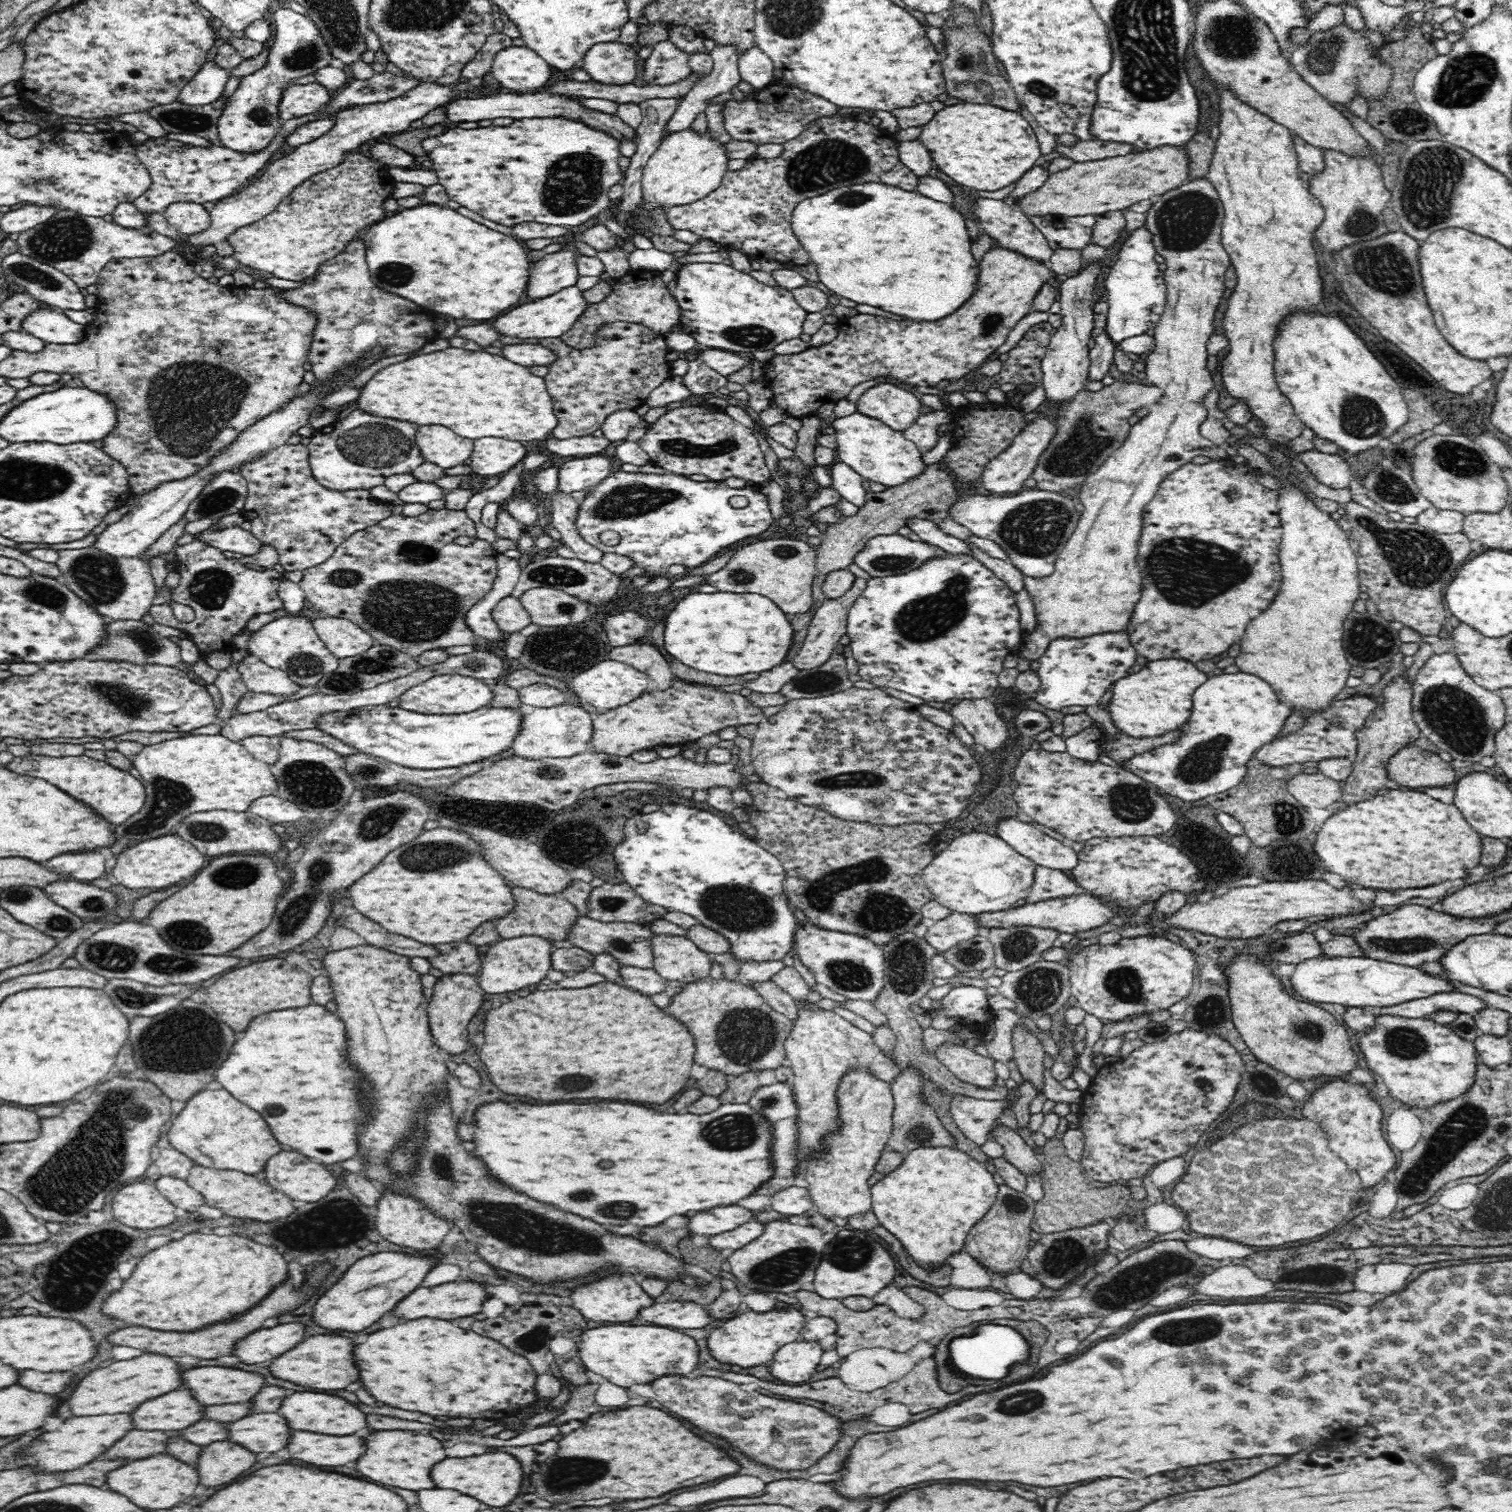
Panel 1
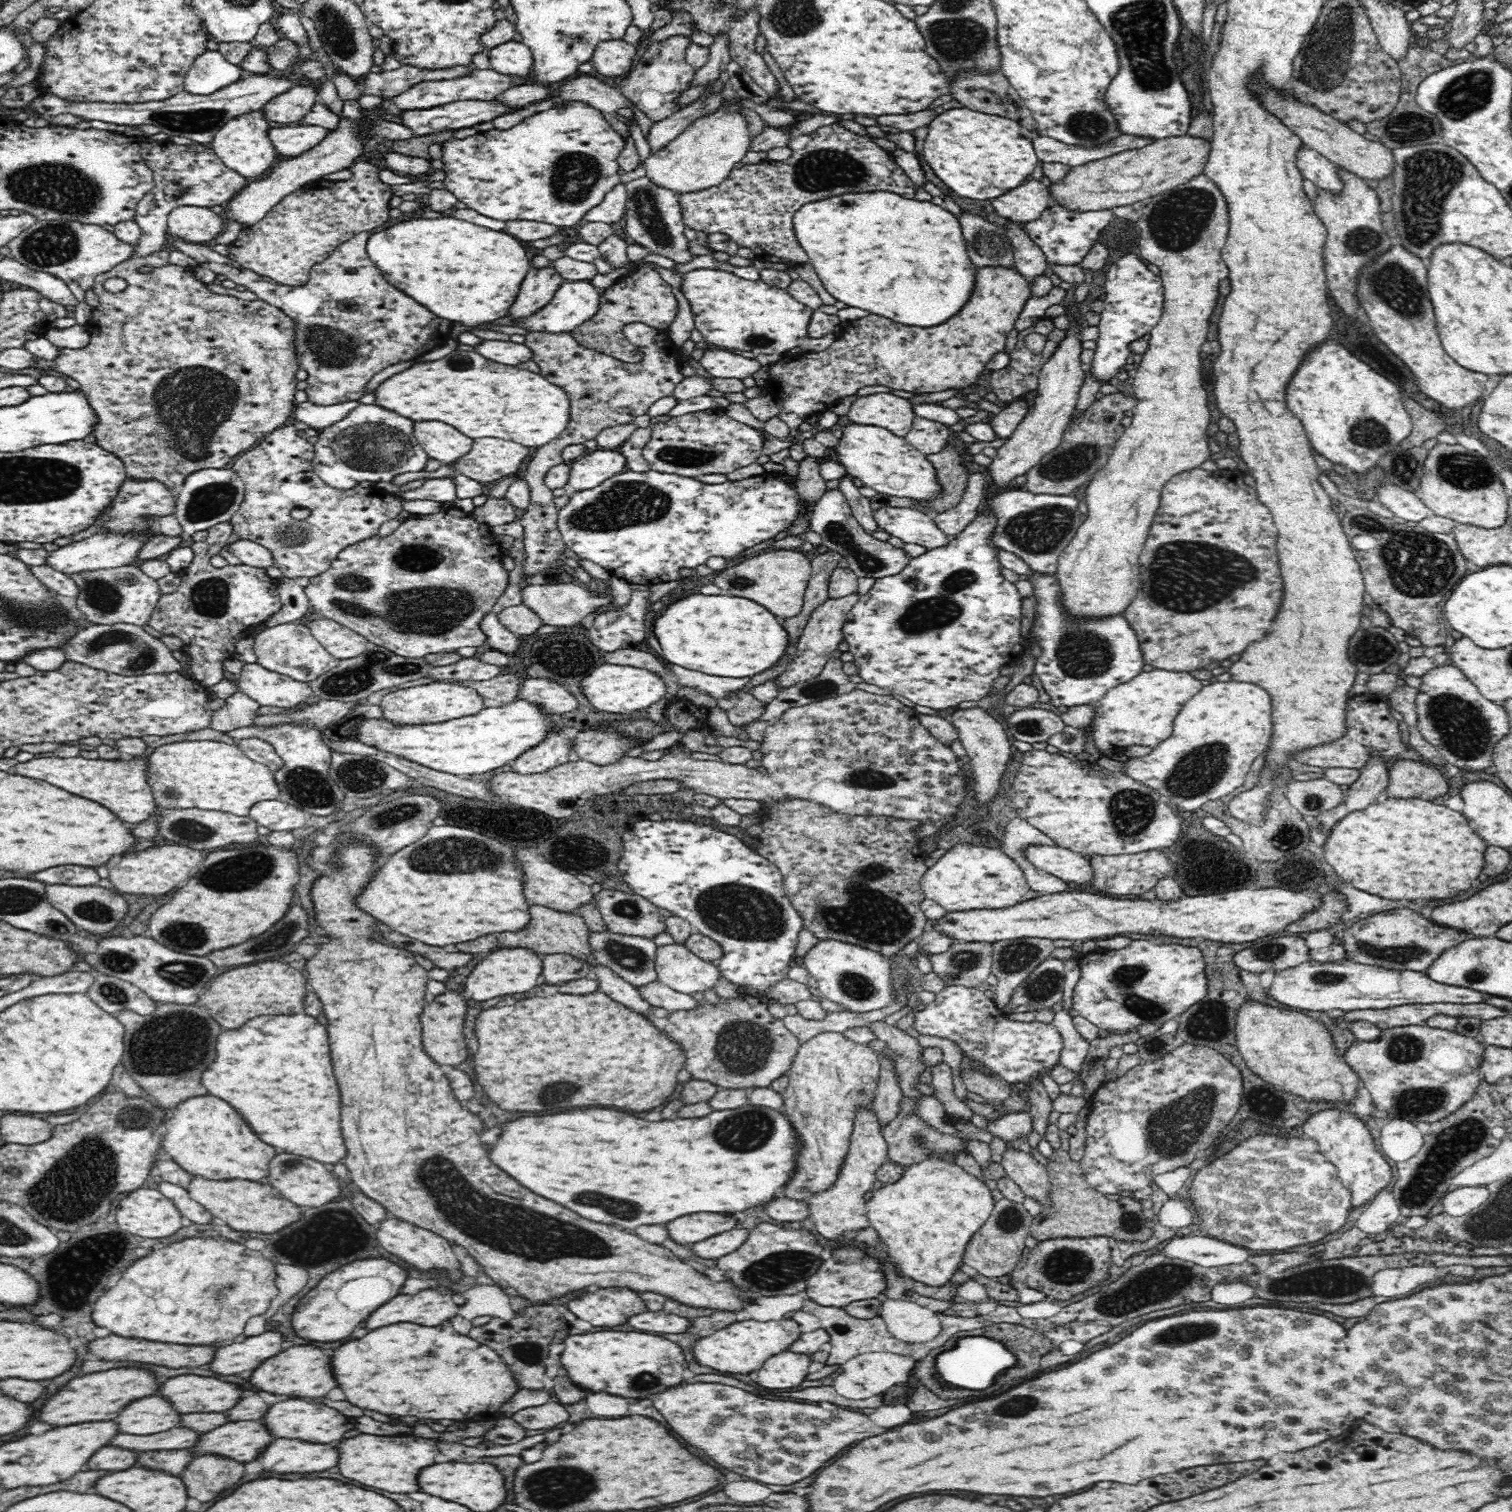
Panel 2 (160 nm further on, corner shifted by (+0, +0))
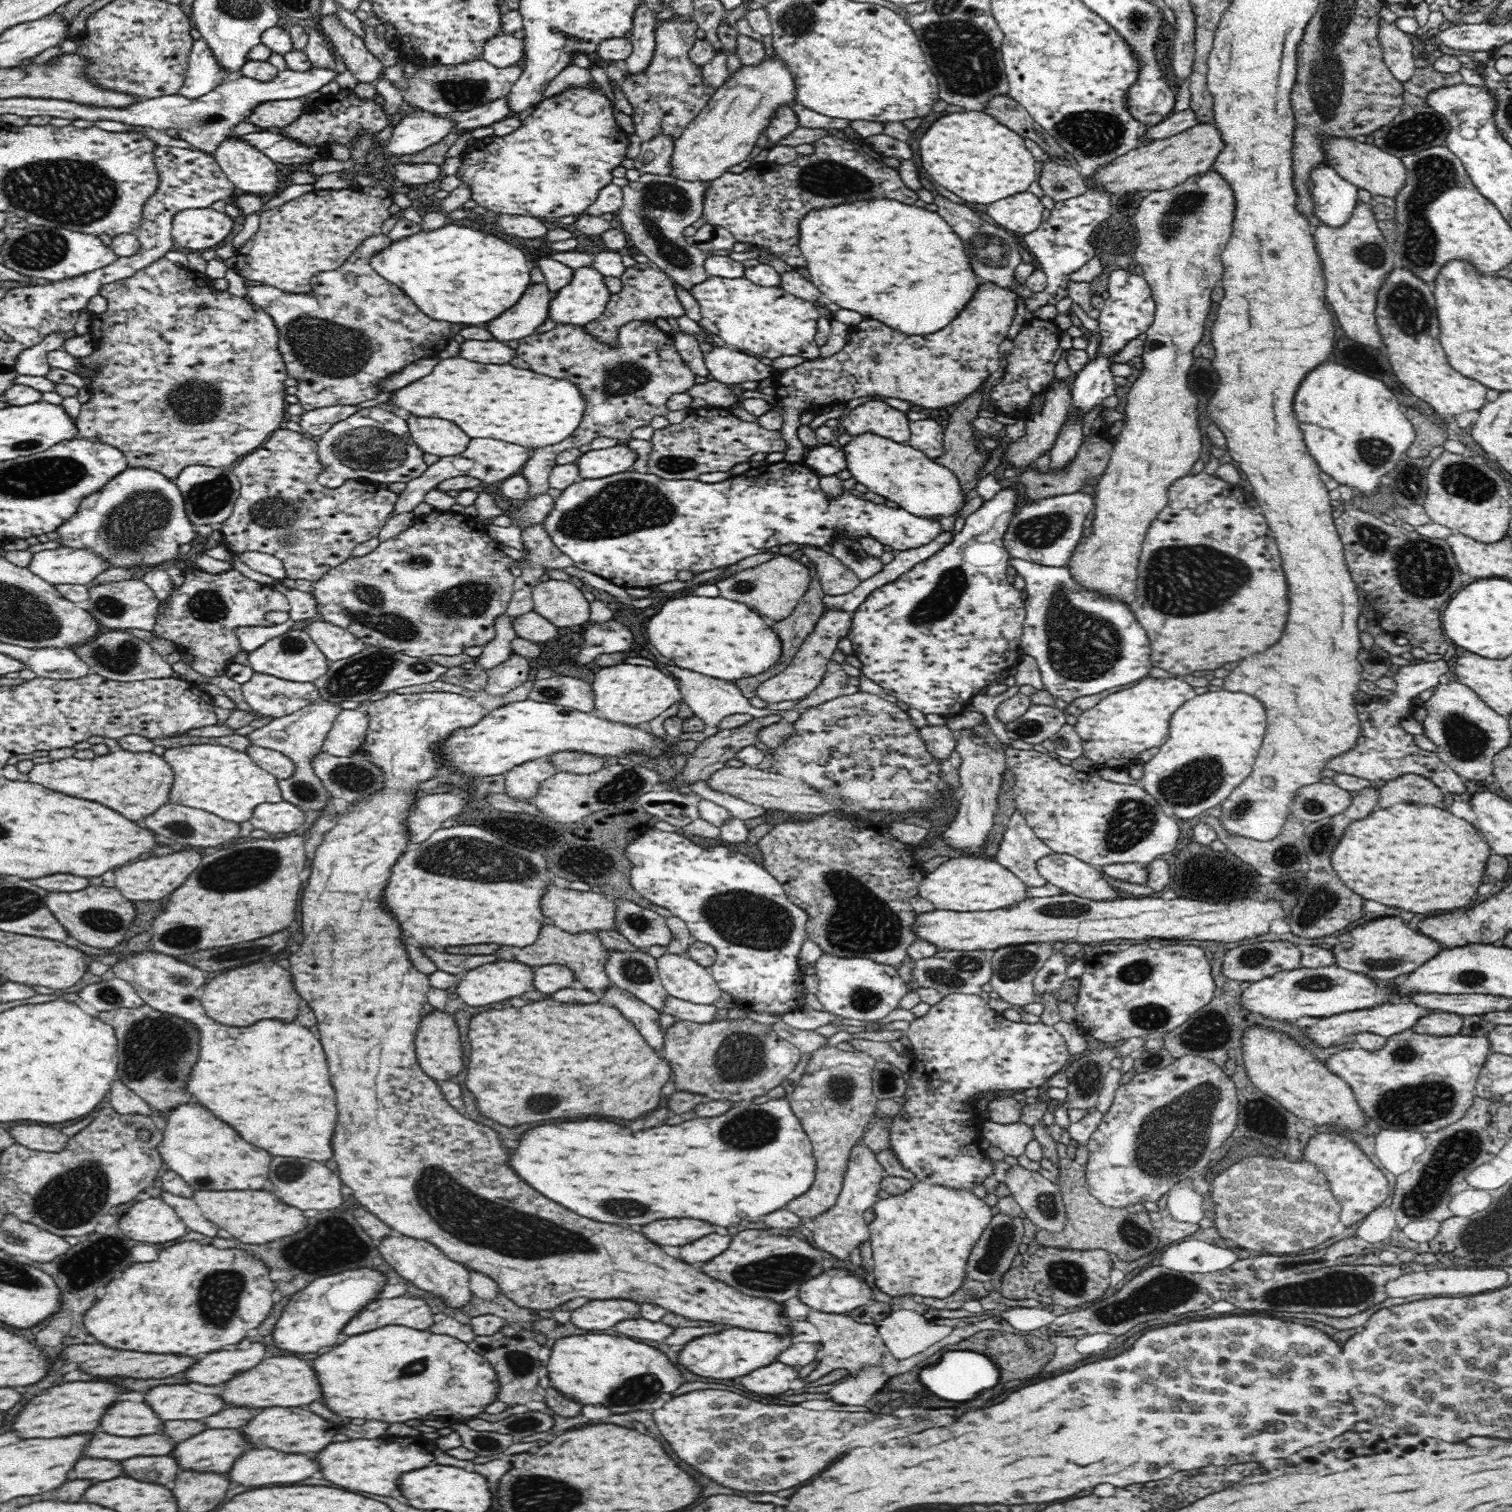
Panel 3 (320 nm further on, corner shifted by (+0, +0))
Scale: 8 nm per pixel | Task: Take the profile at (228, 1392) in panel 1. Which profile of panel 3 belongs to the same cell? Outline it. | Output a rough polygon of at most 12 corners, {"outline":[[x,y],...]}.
{"outline":[[186,1384],[144,1396],[160,1420],[203,1420],[228,1404]]}

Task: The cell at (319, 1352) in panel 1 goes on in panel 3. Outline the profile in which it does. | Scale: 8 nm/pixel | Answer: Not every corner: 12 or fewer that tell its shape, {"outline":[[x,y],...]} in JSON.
{"outline":[[264,1358],[226,1382],[230,1407],[320,1401],[308,1360]]}

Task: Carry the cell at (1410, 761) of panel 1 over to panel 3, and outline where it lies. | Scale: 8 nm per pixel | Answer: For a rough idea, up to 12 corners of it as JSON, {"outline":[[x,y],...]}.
{"outline":[[1404,774],[1379,789],[1378,806],[1441,804],[1441,788]]}

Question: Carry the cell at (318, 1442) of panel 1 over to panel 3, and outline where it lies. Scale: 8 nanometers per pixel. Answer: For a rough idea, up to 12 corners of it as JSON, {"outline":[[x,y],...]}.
{"outline":[[270,1448],[230,1469],[240,1486],[292,1484],[318,1472],[306,1454]]}

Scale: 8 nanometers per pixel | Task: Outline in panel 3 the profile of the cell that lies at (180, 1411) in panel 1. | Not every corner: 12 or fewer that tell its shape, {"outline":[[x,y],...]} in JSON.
{"outline":[[114,1402],[100,1426],[134,1438],[156,1434],[162,1420],[144,1402]]}

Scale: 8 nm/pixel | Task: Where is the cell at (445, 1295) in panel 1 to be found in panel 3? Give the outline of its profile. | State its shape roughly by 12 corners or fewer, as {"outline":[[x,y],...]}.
{"outline":[[422,1298],[376,1300],[364,1306],[344,1334],[364,1334],[396,1324],[432,1326]]}

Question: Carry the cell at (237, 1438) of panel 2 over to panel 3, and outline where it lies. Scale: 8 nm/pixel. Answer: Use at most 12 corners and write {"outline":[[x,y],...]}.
{"outline":[[238,1428],[176,1443],[182,1470],[222,1474],[250,1450]]}

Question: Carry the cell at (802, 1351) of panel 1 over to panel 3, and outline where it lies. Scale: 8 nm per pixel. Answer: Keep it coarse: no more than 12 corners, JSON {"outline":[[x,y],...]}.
{"outline":[[776,1360],[738,1378],[743,1389],[776,1396],[798,1369]]}

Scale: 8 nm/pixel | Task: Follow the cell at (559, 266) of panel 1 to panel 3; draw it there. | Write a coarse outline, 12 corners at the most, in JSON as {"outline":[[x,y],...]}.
{"outline":[[532,284],[485,328],[498,342],[522,340],[547,319],[551,292]]}

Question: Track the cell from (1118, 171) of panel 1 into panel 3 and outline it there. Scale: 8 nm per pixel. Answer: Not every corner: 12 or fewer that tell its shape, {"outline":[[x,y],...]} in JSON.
{"outline":[[1198,123],[1084,176],[1119,198],[1212,169],[1218,127]]}

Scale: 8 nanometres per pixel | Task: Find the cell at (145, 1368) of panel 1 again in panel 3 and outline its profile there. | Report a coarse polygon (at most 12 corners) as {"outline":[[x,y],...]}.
{"outline":[[66,1382],[32,1398],[18,1438],[94,1432],[122,1392]]}

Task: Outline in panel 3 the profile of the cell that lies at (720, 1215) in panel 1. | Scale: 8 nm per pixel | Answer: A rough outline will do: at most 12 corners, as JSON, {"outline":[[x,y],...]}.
{"outline":[[702,1220],[646,1224],[640,1232],[660,1246],[684,1246],[714,1232]]}

